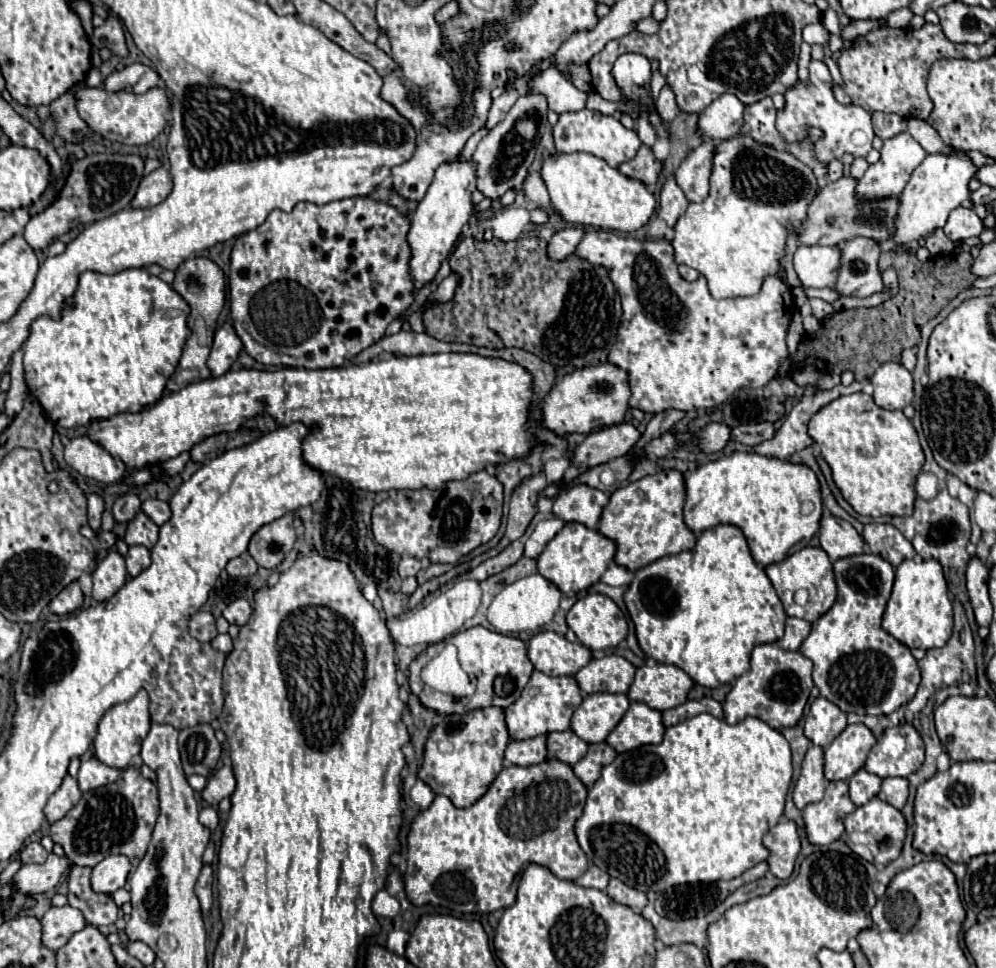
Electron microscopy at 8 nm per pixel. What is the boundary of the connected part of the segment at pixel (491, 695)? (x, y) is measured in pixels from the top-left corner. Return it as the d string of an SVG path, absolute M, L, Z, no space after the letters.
M472 627L472 629L466 629L466 631L460 631L456 635L450 637L450 643L454 643L458 647L458 653L460 653L460 663L464 667L468 667L472 673L478 673L476 675L476 687L474 687L474 695L468 695L468 697L454 697L454 695L446 695L446 693L440 693L432 687L428 687L422 679L420 679L420 671L422 667L426 665L426 661L430 659L428 651L424 651L412 665L410 665L410 689L414 695L418 695L418 699L422 701L422 705L426 705L428 709L434 709L438 713L468 713L472 709L482 709L482 707L490 707L490 705L496 705L496 707L508 707L512 705L522 689L526 687L532 671L534 671L534 665L532 661L528 659L528 649L526 649L526 643L522 639L516 639L516 637L508 637L508 635L502 635L502 633L496 633L496 631L490 631L486 627Z

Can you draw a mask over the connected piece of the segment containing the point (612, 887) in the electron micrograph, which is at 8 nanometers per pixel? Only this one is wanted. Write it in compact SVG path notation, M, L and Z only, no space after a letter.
M610 879L606 893L608 893L614 901L618 901L618 903L622 903L622 905L628 905L628 907L632 907L634 911L644 909L646 903L648 903L648 899L646 899L646 895L644 895L642 891L624 885L620 879Z

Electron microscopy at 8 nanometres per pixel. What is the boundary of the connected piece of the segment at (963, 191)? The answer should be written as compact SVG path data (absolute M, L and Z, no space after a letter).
M954 151L952 155L942 155L942 153L926 155L926 159L916 167L908 185L900 193L894 243L900 247L912 239L918 241L920 237L922 239L928 237L936 227L944 227L950 211L968 199L970 195L968 183L972 181L976 171L978 167L964 151Z

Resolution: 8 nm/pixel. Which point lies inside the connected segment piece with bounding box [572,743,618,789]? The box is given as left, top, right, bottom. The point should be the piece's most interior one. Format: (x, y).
(588, 769)

